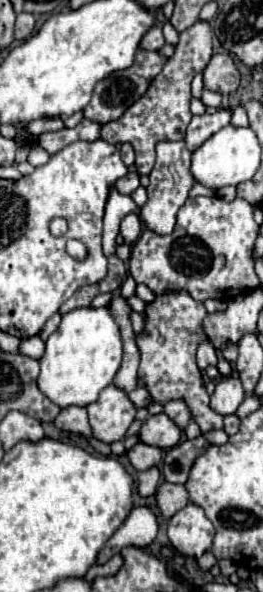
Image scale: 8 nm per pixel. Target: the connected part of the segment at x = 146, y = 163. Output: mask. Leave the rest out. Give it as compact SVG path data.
M198 20L196 24L192 24L190 28L186 28L180 34L180 42L176 44L176 52L172 58L168 58L168 62L164 64L162 72L152 80L150 88L146 90L146 94L134 102L120 120L114 122L106 122L102 126L102 140L110 142L110 144L118 144L118 142L130 142L134 146L136 152L136 172L140 176L148 176L154 168L154 160L156 160L156 152L154 146L160 140L184 140L186 136L186 124L190 124L190 82L192 78L202 72L208 64L212 56L212 28L206 20Z

